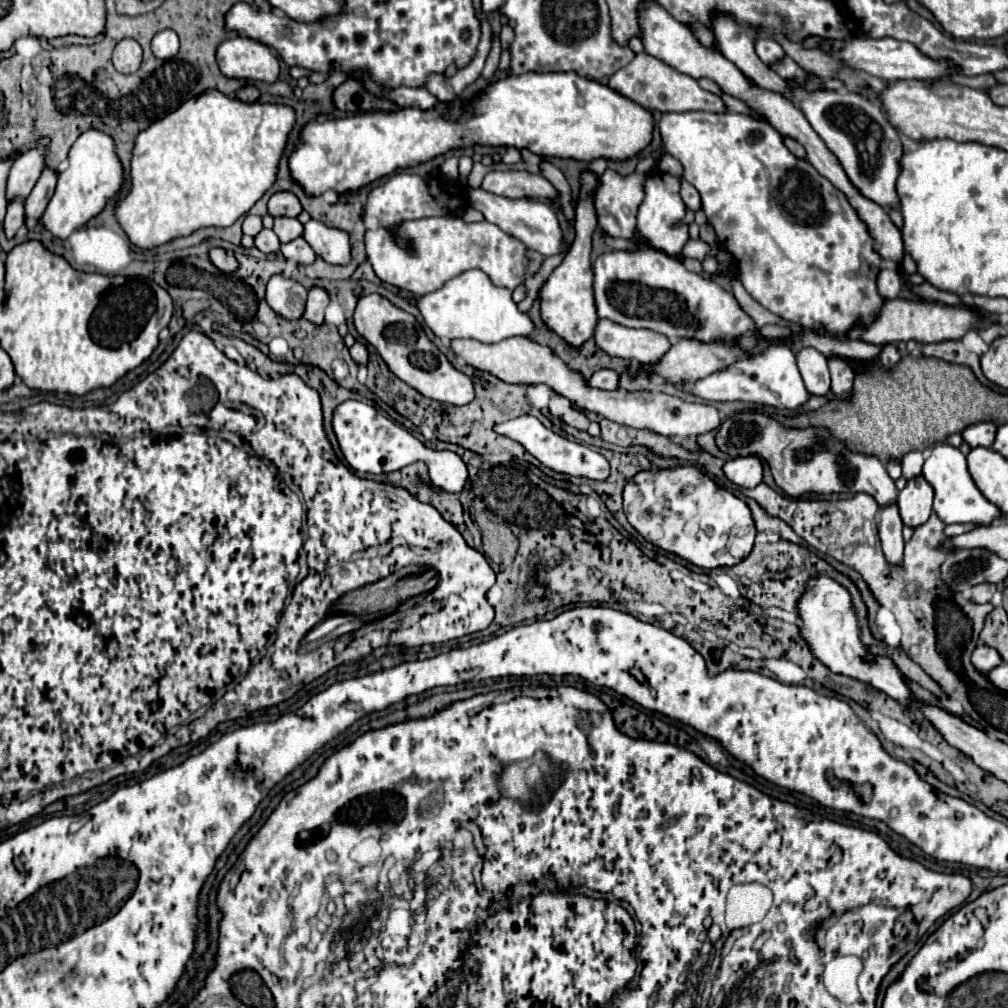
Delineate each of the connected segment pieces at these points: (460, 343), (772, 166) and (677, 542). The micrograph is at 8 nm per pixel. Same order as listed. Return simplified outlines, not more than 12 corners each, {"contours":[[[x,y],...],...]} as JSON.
{"contours":[[[524,336],[454,340],[468,366],[546,382],[586,412],[662,436],[720,426],[714,406],[662,392],[588,388]],[[770,124],[664,150],[758,304],[846,340],[886,298],[866,222]],[[696,466],[638,472],[624,512],[700,568],[742,562],[746,502]]]}

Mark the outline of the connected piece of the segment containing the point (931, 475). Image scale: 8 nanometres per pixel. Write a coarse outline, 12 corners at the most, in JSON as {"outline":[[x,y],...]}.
{"outline":[[948,444],[926,452],[922,476],[944,524],[1004,518],[976,488],[966,456]]}

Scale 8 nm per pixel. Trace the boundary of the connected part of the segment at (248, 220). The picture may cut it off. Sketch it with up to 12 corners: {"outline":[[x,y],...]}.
{"outline":[[248,214],[242,230],[256,236],[262,230],[262,218]]}

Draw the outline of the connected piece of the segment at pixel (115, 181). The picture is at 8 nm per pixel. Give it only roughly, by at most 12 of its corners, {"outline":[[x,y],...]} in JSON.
{"outline":[[88,130],[42,216],[64,240],[120,188],[114,140]]}

